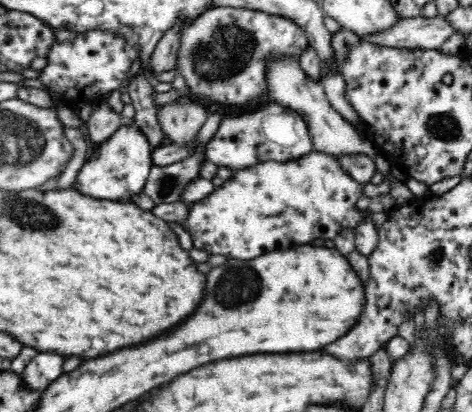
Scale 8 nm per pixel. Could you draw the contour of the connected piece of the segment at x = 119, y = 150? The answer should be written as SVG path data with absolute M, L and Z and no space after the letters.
M127 121L105 143L92 148L94 154L82 166L74 187L87 197L132 202L136 195L144 193L144 187L153 166L152 147L146 135L133 121Z

